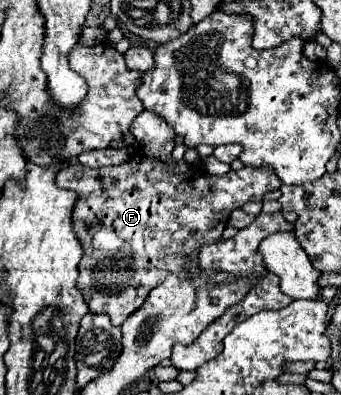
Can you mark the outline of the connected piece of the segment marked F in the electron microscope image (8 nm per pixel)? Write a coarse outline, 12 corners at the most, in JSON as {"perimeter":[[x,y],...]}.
{"perimeter":[[142,111],[118,167],[72,161],[78,289],[114,327],[168,275],[202,275],[272,169],[186,177]]}

